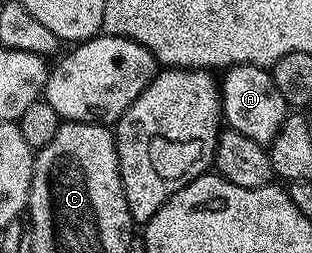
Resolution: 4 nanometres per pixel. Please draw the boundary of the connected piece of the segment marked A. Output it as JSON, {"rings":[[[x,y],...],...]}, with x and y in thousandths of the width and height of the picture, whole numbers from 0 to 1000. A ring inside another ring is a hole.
{"rings":[[[750,257],[715,304],[702,324],[705,427],[728,506],[788,534],[788,549],[814,549],[830,573],[869,573],[929,443],[917,391],[904,391],[904,360],[878,344],[869,285],[840,257]]]}

